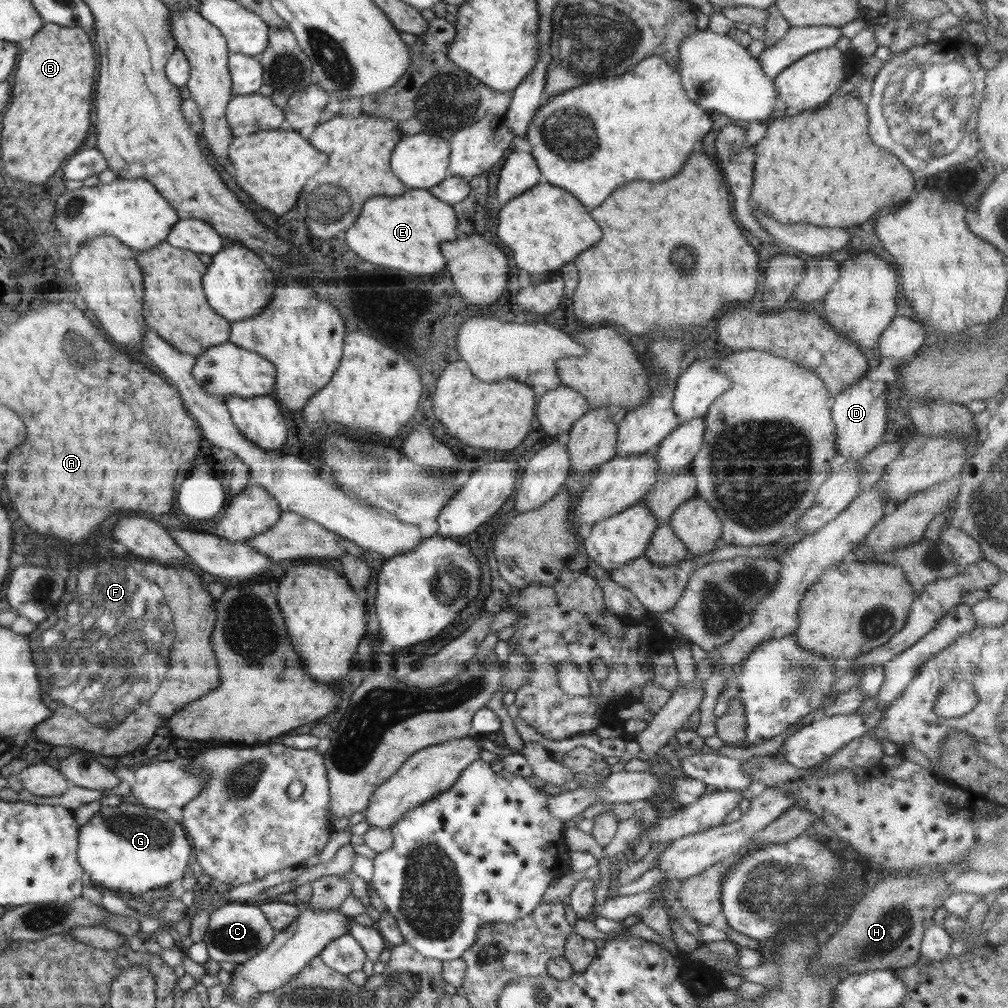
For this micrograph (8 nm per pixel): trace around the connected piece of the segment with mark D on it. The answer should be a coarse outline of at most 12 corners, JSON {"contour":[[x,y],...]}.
{"contour":[[865,375],[832,398],[839,462],[887,429],[885,382]]}

